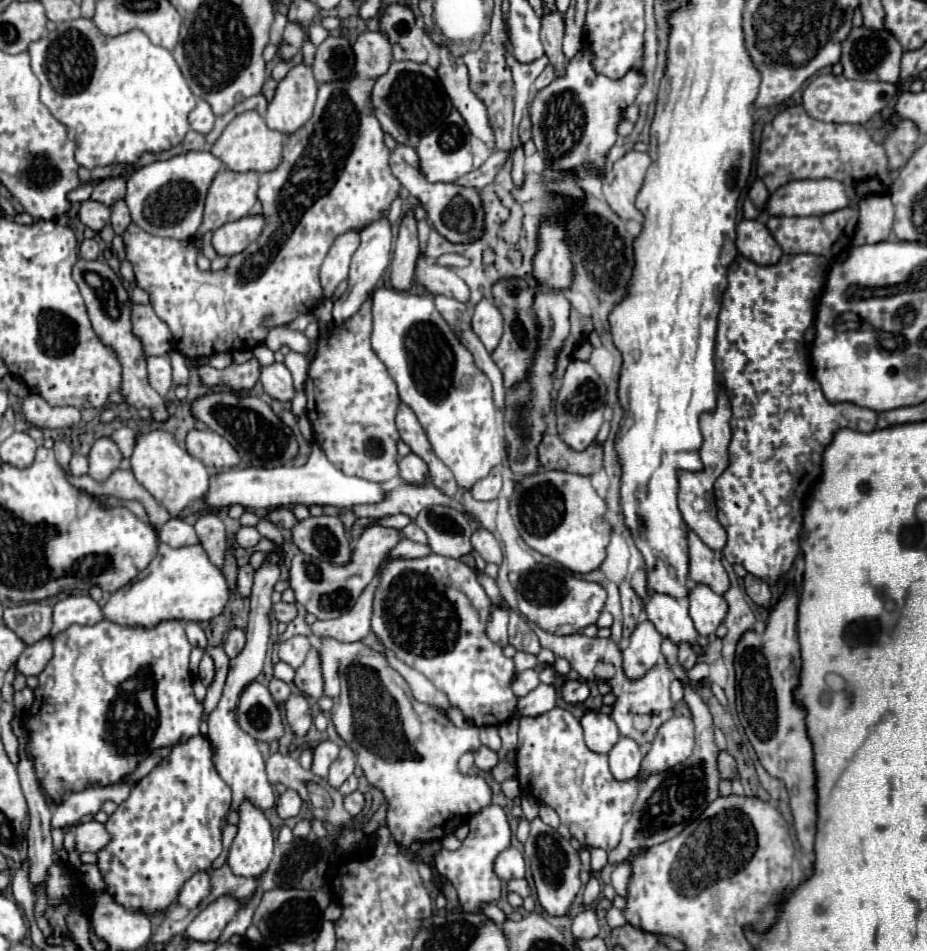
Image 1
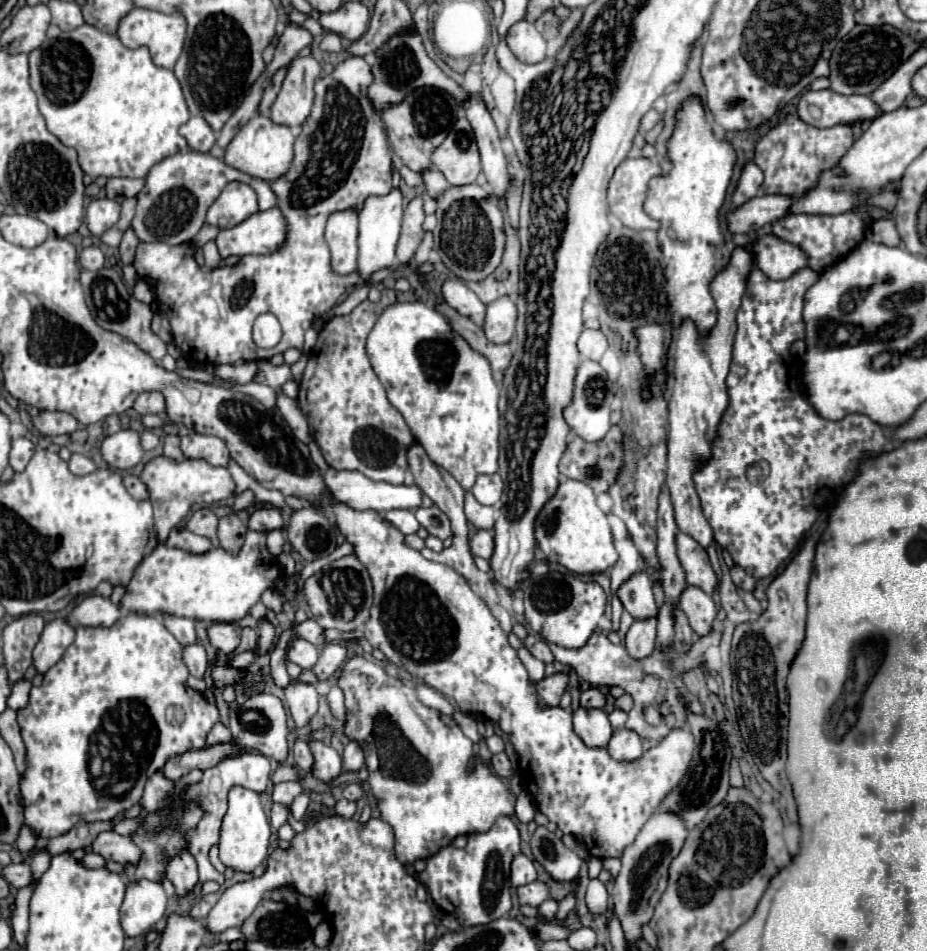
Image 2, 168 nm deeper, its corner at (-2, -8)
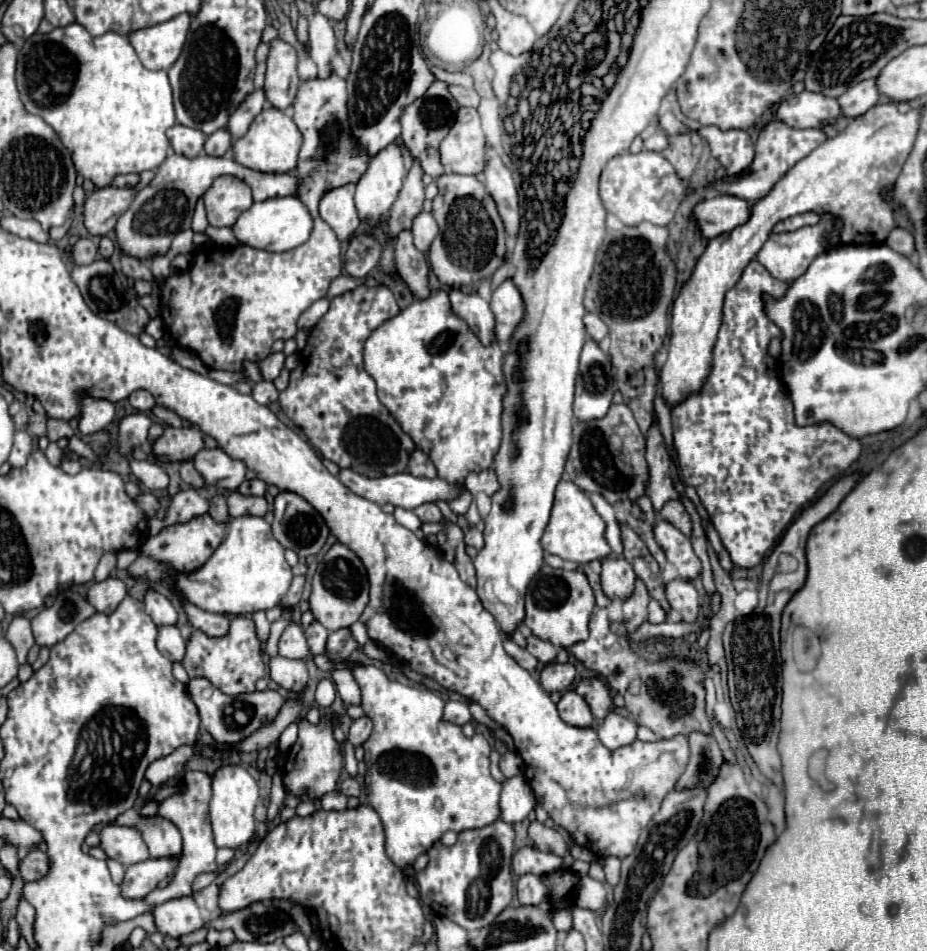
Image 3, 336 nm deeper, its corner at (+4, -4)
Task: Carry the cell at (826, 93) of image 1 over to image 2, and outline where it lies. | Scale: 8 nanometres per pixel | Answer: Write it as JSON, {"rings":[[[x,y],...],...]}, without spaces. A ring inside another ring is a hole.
{"rings":[[[807,90],[799,100],[799,118],[815,128],[873,120],[881,114],[875,100],[863,94],[835,94],[833,90]]]}

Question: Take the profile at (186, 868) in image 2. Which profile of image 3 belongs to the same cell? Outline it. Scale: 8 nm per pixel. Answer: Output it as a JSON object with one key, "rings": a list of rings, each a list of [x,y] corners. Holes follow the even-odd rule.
{"rings":[[[131,808],[121,814],[113,824],[131,826],[141,832],[151,858],[167,858],[167,856],[181,856],[181,832],[173,822],[161,816],[145,816],[141,810]]]}

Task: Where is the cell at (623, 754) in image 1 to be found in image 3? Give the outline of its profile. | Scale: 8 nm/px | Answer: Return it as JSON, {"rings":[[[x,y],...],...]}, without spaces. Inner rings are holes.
{"rings":[[[611,711],[603,724],[597,728],[599,740],[607,748],[621,748],[631,744],[637,738],[637,724],[625,716],[619,716],[617,712]]]}

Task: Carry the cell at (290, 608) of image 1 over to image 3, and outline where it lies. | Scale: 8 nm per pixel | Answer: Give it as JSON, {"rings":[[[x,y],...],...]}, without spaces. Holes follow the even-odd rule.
{"rings":[[[313,622],[309,628],[305,628],[305,636],[307,636],[309,648],[315,656],[325,654],[325,644],[327,644],[327,636],[329,636],[329,630],[325,626],[321,626],[319,622]]]}

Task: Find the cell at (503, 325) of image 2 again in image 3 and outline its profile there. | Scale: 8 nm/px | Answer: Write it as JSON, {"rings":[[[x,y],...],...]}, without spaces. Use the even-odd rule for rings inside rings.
{"rings":[[[507,278],[491,298],[491,310],[497,318],[497,340],[509,342],[513,336],[513,330],[517,328],[517,322],[521,322],[521,314],[525,314],[525,306],[521,306],[521,292],[517,286],[513,286],[513,280]]]}

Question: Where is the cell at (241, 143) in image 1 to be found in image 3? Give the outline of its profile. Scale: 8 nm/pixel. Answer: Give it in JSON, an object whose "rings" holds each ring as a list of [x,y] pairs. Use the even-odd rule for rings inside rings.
{"rings":[[[267,108],[255,118],[247,134],[233,144],[233,154],[239,164],[251,170],[283,174],[283,172],[295,170],[299,148],[301,148],[301,132],[297,130],[297,124],[293,122],[293,118],[289,118],[285,112],[277,108]]]}

